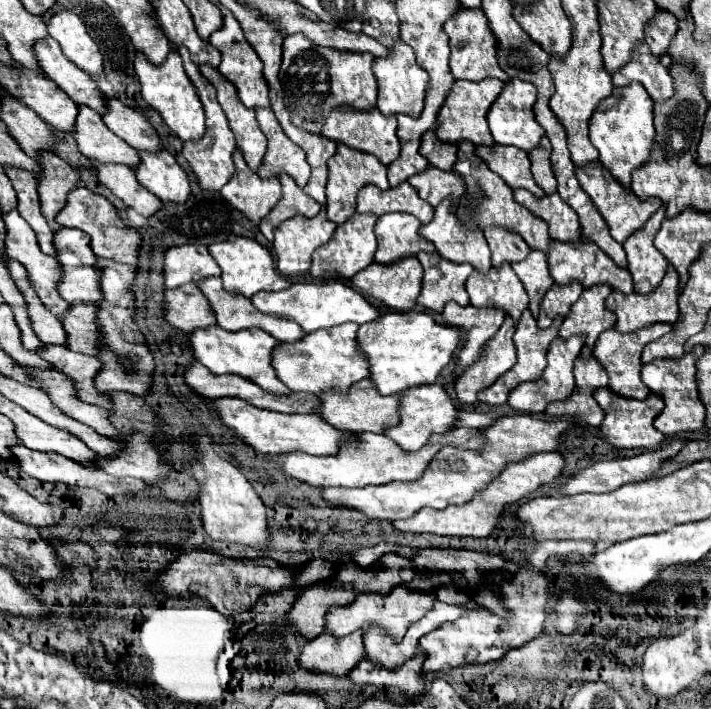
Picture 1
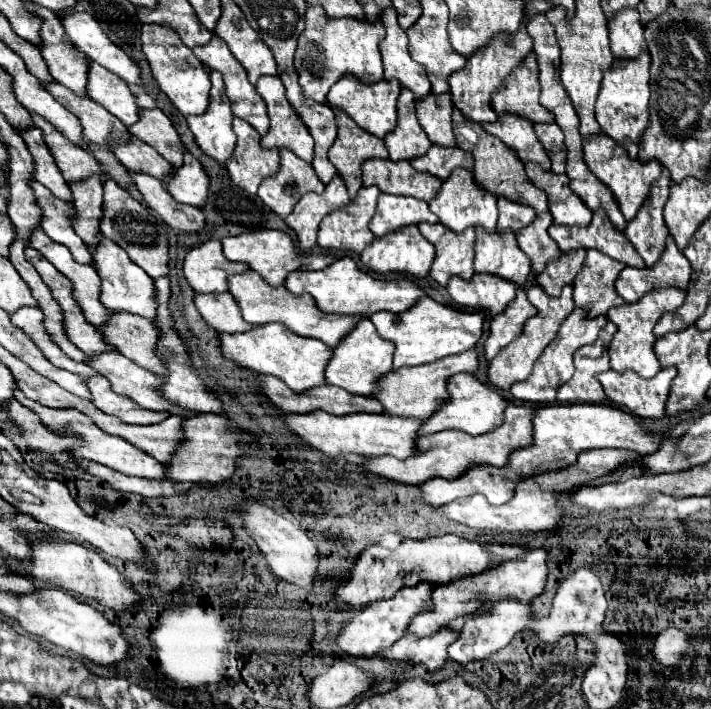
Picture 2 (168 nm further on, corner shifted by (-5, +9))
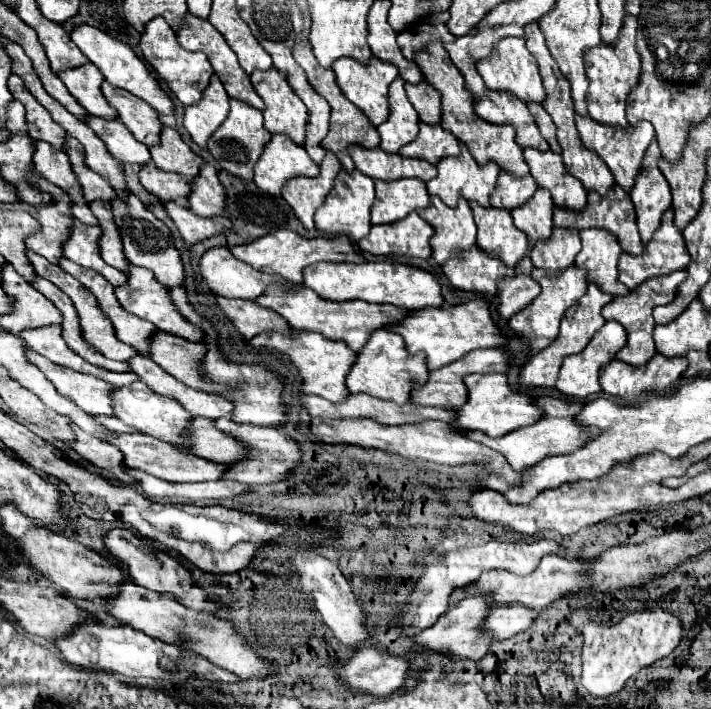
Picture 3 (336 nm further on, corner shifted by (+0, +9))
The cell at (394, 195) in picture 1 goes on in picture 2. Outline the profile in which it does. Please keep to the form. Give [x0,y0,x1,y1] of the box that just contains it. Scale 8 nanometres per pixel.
[363,158,441,202]

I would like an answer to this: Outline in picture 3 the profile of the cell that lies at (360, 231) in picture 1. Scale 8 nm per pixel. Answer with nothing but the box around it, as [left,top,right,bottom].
[316,170,374,242]

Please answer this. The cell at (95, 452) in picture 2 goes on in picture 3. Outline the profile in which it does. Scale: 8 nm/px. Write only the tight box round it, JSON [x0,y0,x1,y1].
[104,432,226,482]

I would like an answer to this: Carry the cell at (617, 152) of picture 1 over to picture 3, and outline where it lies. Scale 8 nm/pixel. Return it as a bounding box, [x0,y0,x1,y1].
[584,14,640,128]

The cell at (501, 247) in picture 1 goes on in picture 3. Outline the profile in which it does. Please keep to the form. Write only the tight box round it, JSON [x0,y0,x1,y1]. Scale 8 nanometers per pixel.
[490,172,538,210]

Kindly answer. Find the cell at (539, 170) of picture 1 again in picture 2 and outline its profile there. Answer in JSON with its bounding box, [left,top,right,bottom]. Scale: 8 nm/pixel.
[535,122,567,174]

